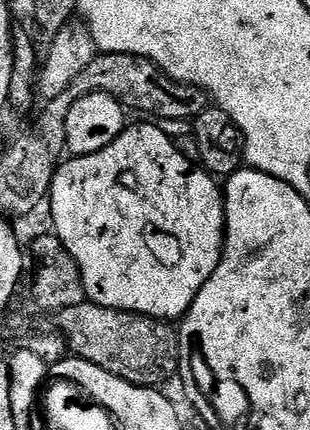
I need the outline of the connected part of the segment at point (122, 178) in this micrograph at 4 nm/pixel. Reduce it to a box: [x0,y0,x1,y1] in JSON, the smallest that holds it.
[49,122,227,321]

